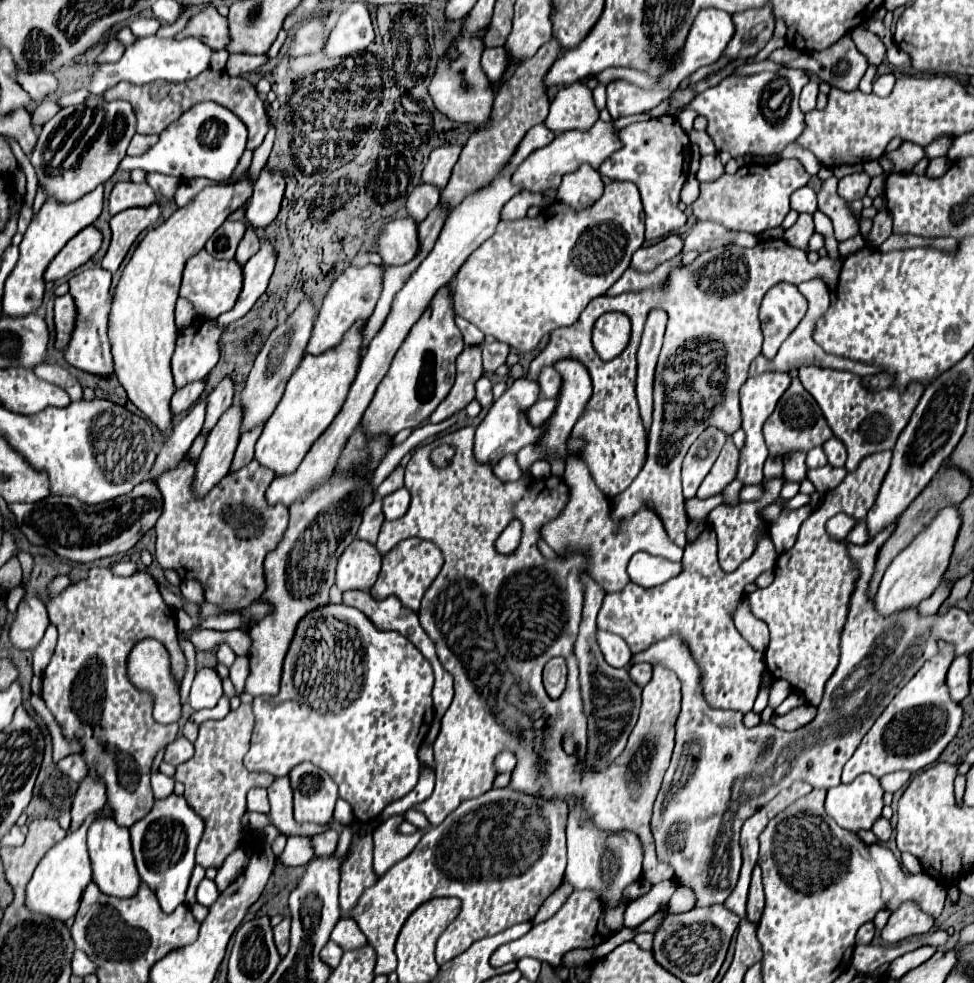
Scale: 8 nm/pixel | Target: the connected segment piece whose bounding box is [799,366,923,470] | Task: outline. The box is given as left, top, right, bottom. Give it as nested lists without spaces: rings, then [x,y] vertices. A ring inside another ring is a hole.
[[[803,366],[799,368],[799,378],[805,390],[817,400],[823,416],[833,430],[835,438],[839,438],[847,448],[847,470],[855,470],[861,458],[867,454],[891,450],[897,442],[897,436],[907,426],[923,390],[919,384],[911,384],[909,390],[901,396],[897,388],[885,388],[879,392],[869,392],[861,386],[861,378],[853,372],[821,368],[821,366]]]

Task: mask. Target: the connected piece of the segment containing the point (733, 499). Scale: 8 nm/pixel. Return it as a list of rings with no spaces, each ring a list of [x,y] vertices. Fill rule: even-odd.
[[[735,479],[723,489],[721,494],[723,494],[727,506],[739,506],[739,504],[741,504],[741,500],[739,500],[739,492],[741,492],[741,488],[743,488],[743,484]]]

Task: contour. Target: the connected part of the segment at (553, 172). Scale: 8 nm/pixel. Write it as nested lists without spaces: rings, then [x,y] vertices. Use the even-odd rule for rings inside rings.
[[[597,120],[587,132],[567,130],[563,134],[555,136],[555,140],[551,144],[543,146],[543,150],[535,150],[533,154],[529,154],[529,158],[525,158],[525,162],[521,162],[521,166],[517,166],[517,172],[513,172],[511,182],[519,184],[523,190],[545,194],[547,190],[557,188],[561,184],[563,174],[577,170],[581,164],[591,164],[593,168],[599,168],[599,164],[603,160],[607,160],[619,146],[621,144],[615,136],[615,128],[603,120]]]

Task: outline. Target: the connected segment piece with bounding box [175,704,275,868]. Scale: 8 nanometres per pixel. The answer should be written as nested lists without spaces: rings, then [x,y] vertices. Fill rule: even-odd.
[[[241,704],[237,710],[231,710],[221,720],[209,720],[199,726],[199,738],[195,740],[195,754],[181,766],[177,766],[175,780],[185,784],[187,804],[203,818],[205,832],[197,846],[197,864],[221,866],[223,860],[243,844],[255,846],[255,842],[245,842],[253,838],[243,826],[241,816],[245,808],[245,796],[251,788],[269,788],[275,776],[265,772],[249,772],[243,766],[243,756],[249,750],[251,730],[253,730],[253,712],[251,704]]]

